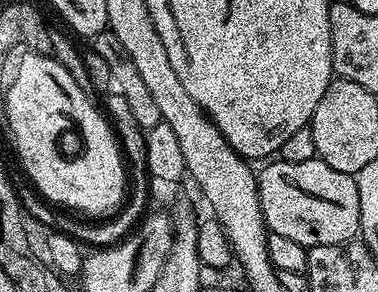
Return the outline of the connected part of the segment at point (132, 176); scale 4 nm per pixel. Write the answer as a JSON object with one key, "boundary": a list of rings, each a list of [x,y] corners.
{"boundary":[[[111,93],[107,99],[106,114],[109,116],[109,122],[121,144],[121,150],[125,156],[125,170],[129,176],[129,182],[123,197],[123,202],[110,212],[106,217],[77,217],[76,212],[70,209],[56,209],[54,206],[45,205],[44,200],[30,186],[24,185],[18,188],[19,202],[26,214],[35,219],[43,218],[48,223],[49,228],[54,229],[61,234],[69,235],[80,244],[88,248],[98,249],[100,247],[111,247],[115,243],[127,238],[134,232],[135,228],[143,222],[148,214],[147,208],[147,186],[152,186],[153,180],[147,174],[147,137],[137,125],[137,120],[133,118],[133,113],[129,110],[129,101],[118,93]]]}

